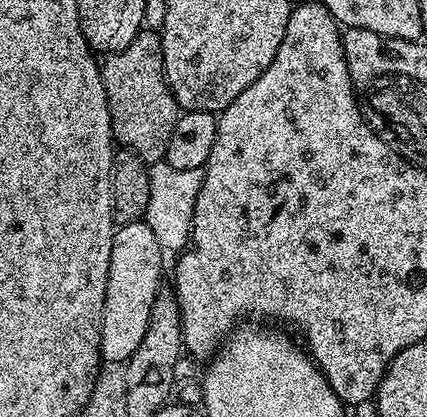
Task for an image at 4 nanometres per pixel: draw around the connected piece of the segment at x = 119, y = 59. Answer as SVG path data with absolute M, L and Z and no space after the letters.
M141 28L138 35L126 47L117 53L107 54L100 65L100 74L104 80L106 99L110 107L110 119L112 120L112 136L117 146L123 147L127 152L136 153L145 163L163 161L166 155L166 147L170 143L170 135L174 131L176 121L181 115L181 108L176 104L174 95L168 86L168 80L164 78L164 60L162 59L162 47L160 35L155 29Z

